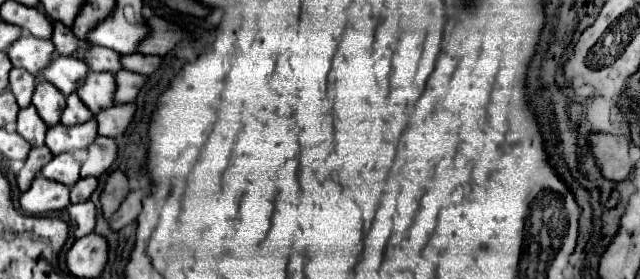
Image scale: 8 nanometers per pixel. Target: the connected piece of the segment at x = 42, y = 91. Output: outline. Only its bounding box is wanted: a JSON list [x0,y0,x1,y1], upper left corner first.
[33,80,67,126]

